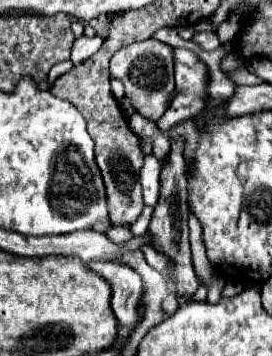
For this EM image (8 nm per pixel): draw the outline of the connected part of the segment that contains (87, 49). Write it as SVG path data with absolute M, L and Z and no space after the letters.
M82 35L82 37L78 37L78 39L74 41L70 61L72 61L74 65L80 65L80 63L84 63L88 57L92 57L100 47L102 47L102 39L100 39L98 35L94 35L94 37Z

